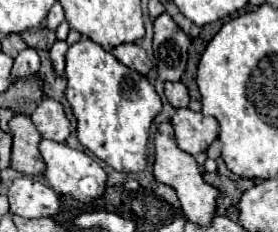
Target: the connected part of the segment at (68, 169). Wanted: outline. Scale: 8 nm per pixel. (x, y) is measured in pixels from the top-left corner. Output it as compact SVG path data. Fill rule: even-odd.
M43 139L39 143L39 151L41 151L43 161L45 161L45 173L43 175L59 195L71 195L73 199L83 201L83 203L91 203L93 199L103 195L107 175L95 159L91 159L83 151L69 147L67 143L57 143L57 141L49 141L49 139Z

